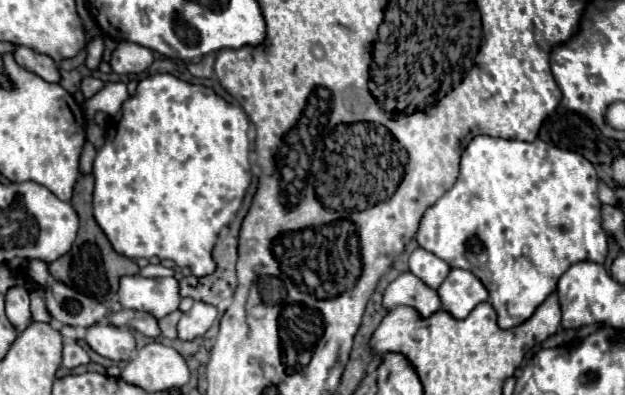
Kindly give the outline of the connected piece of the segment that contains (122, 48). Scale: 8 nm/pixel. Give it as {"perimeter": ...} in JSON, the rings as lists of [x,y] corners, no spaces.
{"perimeter":[[[127,40],[117,42],[117,46],[109,58],[113,72],[117,72],[117,74],[145,72],[151,66],[151,62],[153,62],[153,54],[149,48],[135,44],[135,42],[127,42]]]}

